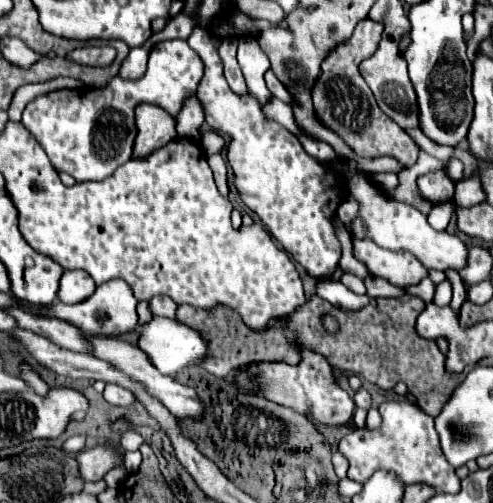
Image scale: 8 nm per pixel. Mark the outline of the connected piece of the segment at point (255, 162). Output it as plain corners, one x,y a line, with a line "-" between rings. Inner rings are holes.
194,28
188,44
204,60
206,72
196,96
202,104
206,124
214,132
230,138
226,156
242,202
258,214
268,232
298,264
306,268
312,278
332,278
342,256
332,224
342,200
346,198
346,180
342,178
342,172
328,168
306,154
294,134
286,132
286,128
262,112
262,104
258,104
258,100
230,90
222,74
222,60
218,58
208,32
204,36
202,28

